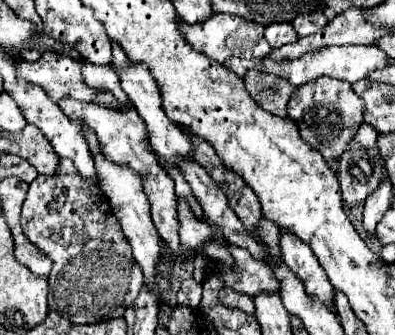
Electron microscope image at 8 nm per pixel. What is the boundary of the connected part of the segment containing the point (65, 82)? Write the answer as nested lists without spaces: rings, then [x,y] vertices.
[[[55,51],[41,53],[39,61],[35,61],[35,63],[27,63],[27,61],[19,61],[17,63],[19,77],[23,77],[23,79],[35,83],[35,85],[41,85],[53,101],[59,101],[63,97],[73,97],[73,99],[79,99],[79,101],[95,101],[99,105],[107,105],[109,109],[119,109],[119,111],[127,111],[129,109],[129,105],[119,105],[115,101],[115,97],[111,97],[111,93],[95,93],[83,81],[81,69],[83,69],[83,59],[71,57],[71,55],[65,55],[65,53],[55,53]]]

